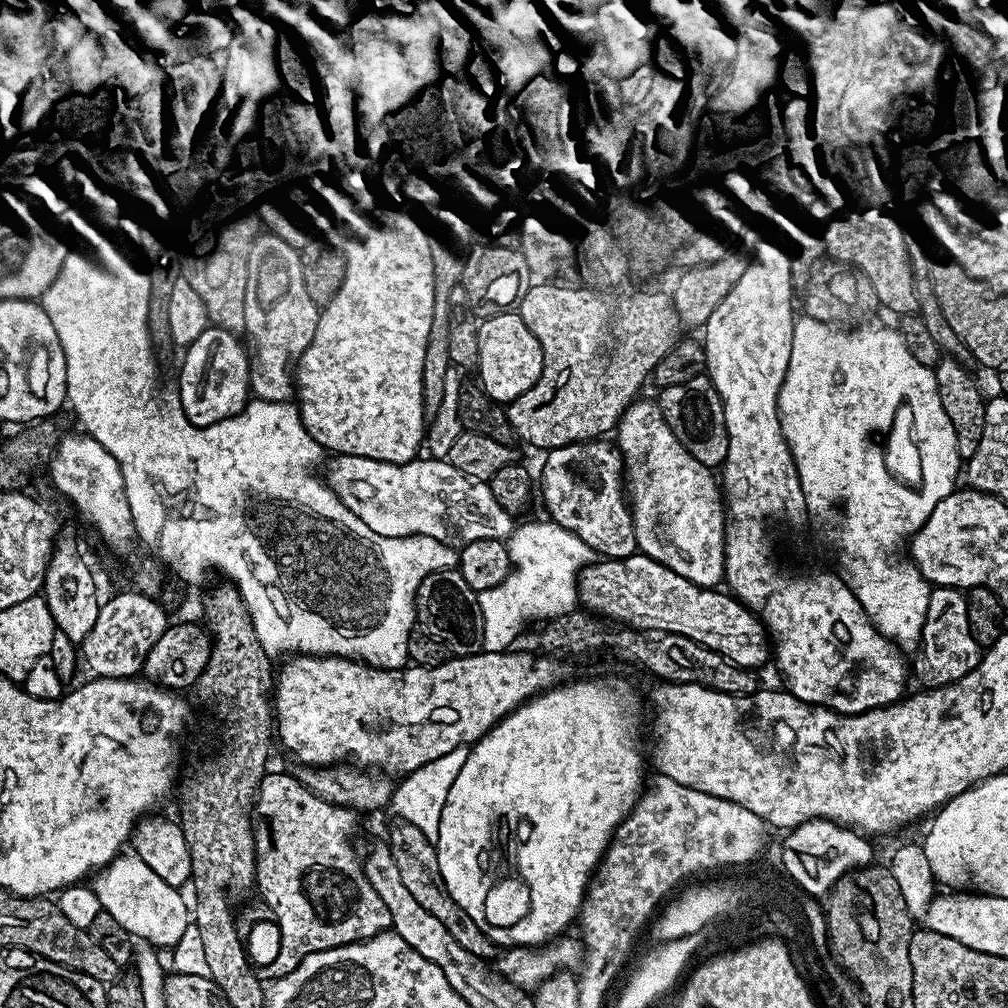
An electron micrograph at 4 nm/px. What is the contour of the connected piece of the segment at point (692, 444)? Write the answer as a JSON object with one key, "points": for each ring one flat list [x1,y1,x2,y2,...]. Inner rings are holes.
{"points":[[701,374,690,378,690,382,678,382,678,386,659,389,658,403,660,413,664,416,666,426,702,462,706,467,716,470,723,465,728,453,728,431,726,430,726,418,724,417,724,407,720,401,716,387,707,375]]}

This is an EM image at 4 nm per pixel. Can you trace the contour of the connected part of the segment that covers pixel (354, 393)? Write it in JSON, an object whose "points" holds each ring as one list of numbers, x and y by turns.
{"points":[[345,171,342,176,342,191,334,209,334,220,337,225,348,231,348,241,342,245,344,255,345,276,340,289,330,298,328,304,320,308,318,326,314,330,314,338,310,346,301,354,294,369,294,396,298,401,300,418,309,434,317,440,321,449,342,456,361,456,374,458,391,464,405,464,417,459,424,443,426,413,424,411,424,391,422,390,422,362,426,360,426,338,430,338,430,318,434,314,434,278,430,258,428,257,428,241,426,228,423,228,412,216,404,212,395,212,392,208,380,208,376,201,376,192,364,172]]}

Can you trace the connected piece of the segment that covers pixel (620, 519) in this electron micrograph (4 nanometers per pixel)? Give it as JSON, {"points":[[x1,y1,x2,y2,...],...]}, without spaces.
{"points":[[607,439,586,440,578,444,567,444,553,448,544,460,544,473,538,476,538,492,544,495,544,508,547,519,562,526,586,542,593,554,610,560,625,560,627,556,637,555,636,535,632,510,626,499,626,484,622,479,622,457]]}

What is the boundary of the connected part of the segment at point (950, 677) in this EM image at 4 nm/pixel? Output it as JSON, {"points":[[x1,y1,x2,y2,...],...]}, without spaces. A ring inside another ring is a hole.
{"points":[[933,587,930,594,930,606,926,610,924,633,920,636,918,653,920,652,920,680,924,686,953,684,958,678,970,674,978,666,982,655,982,647,974,638,967,624,967,595,958,588]]}

